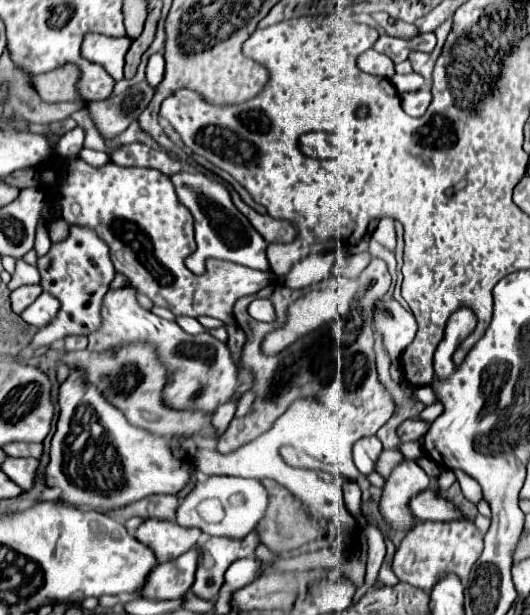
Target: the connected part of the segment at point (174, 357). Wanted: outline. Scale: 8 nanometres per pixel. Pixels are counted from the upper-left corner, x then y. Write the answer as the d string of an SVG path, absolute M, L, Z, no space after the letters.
M132 287L108 291L106 299L102 299L102 325L88 335L88 349L106 351L130 341L150 341L158 347L158 355L168 369L168 383L164 387L166 405L186 411L214 411L232 395L232 391L226 391L226 383L234 383L234 365L226 365L226 345L222 341L210 333L188 335L174 321L164 321L142 309L136 301L136 289Z

